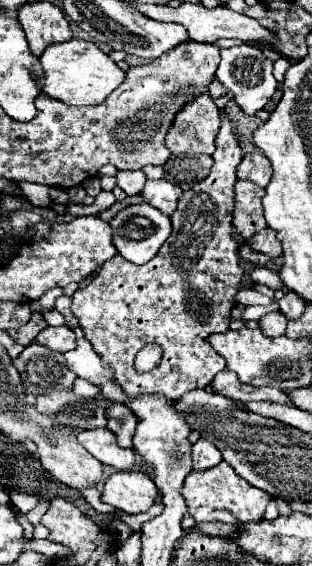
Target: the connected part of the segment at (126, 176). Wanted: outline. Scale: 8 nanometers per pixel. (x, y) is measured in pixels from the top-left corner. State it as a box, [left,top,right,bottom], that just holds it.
[116,171,146,195]

